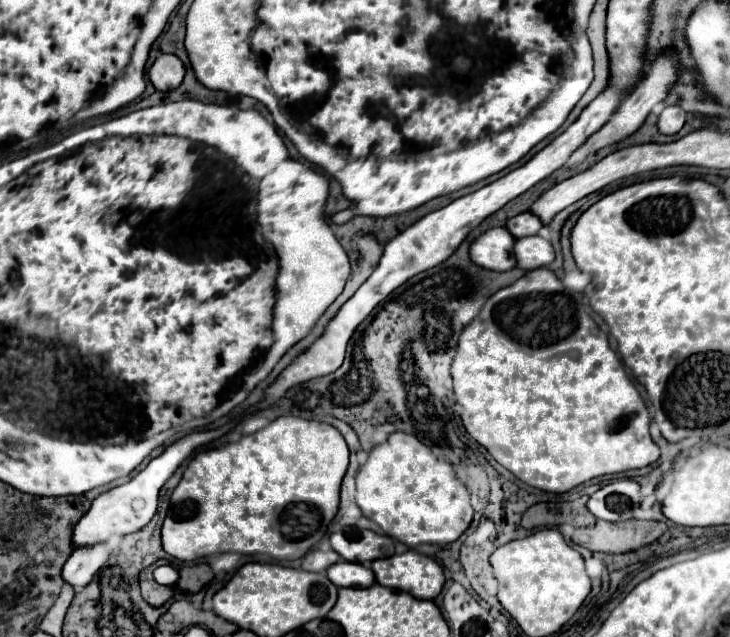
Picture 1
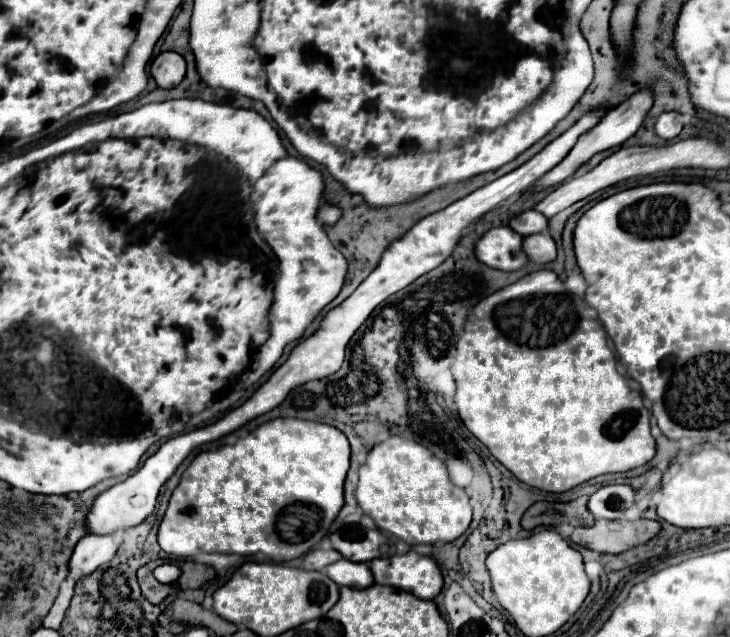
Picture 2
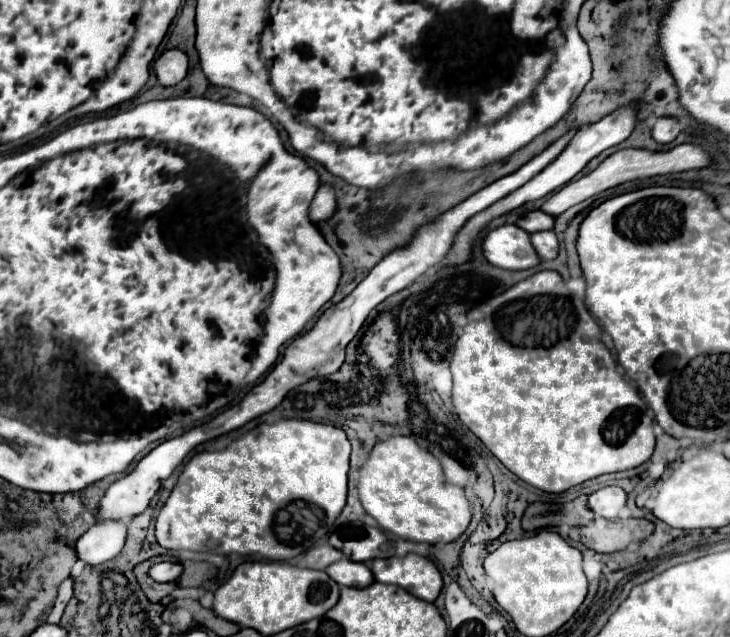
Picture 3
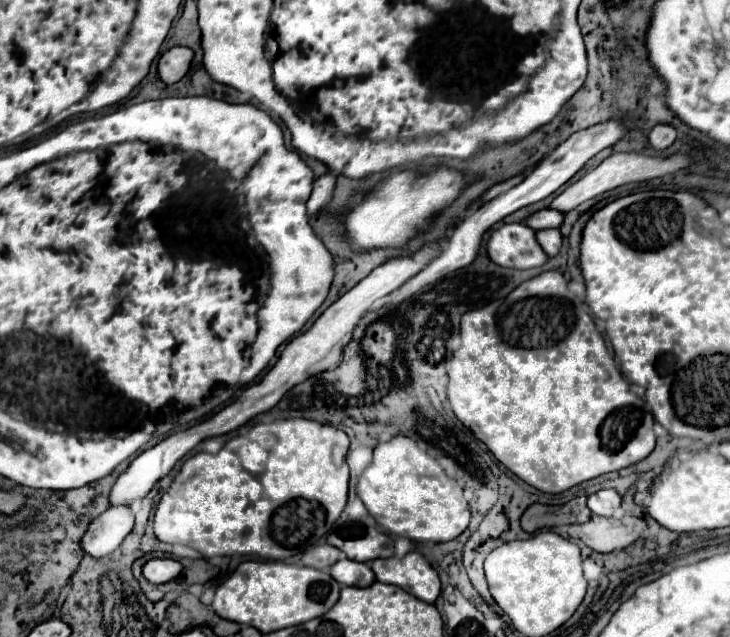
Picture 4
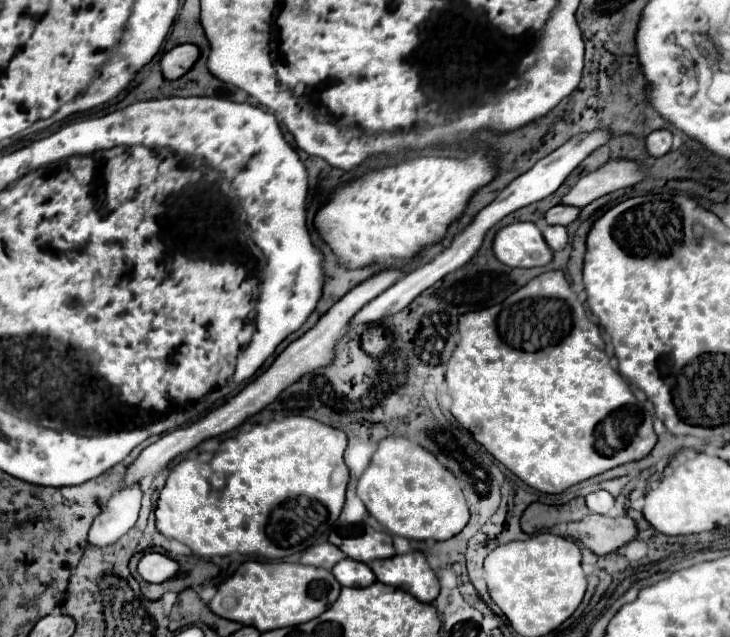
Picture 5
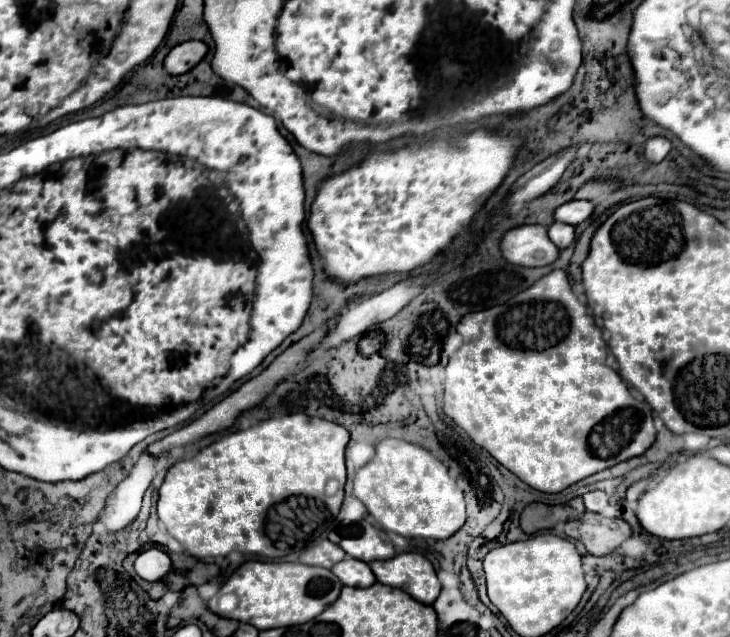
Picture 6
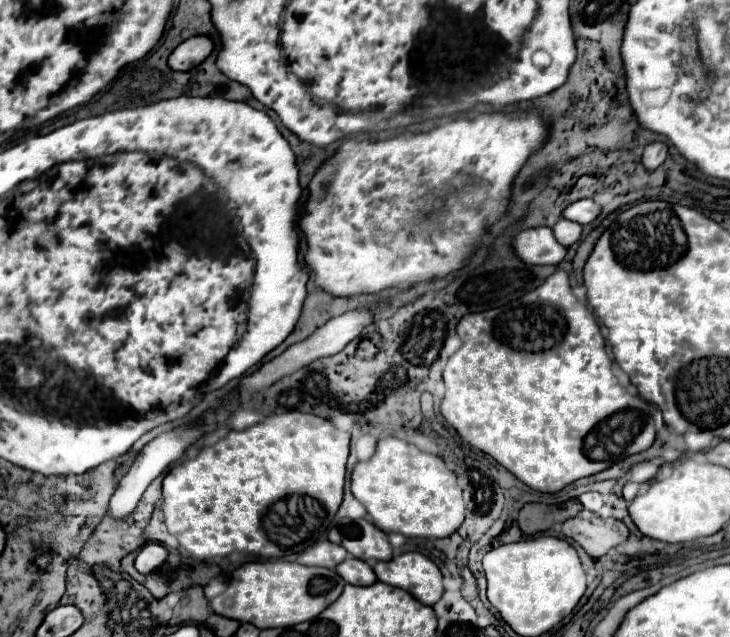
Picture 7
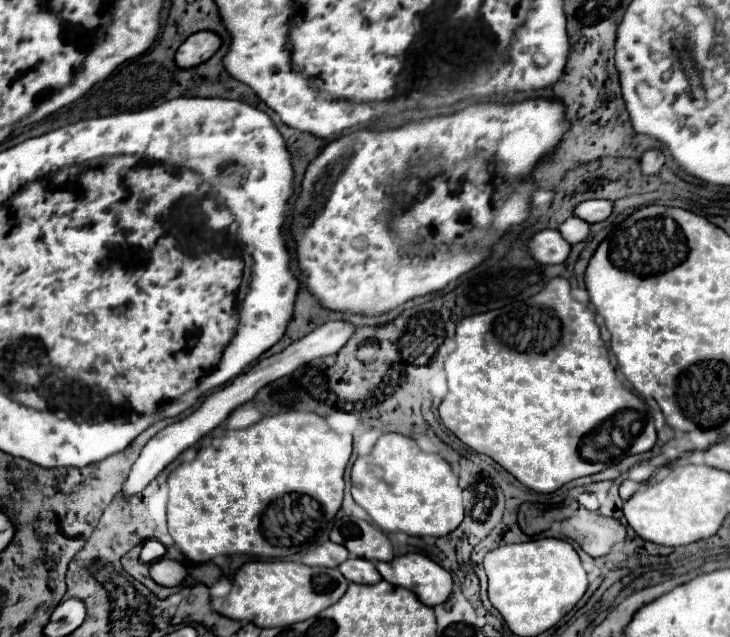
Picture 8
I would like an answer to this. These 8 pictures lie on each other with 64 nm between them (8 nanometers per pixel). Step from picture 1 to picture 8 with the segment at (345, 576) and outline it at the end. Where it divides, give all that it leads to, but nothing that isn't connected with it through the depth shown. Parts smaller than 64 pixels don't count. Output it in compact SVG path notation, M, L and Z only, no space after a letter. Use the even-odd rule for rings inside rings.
M350 556L346 562L342 562L338 570L346 576L348 582L356 582L356 584L376 584L382 580L382 576L378 576L372 562L360 560L356 556Z

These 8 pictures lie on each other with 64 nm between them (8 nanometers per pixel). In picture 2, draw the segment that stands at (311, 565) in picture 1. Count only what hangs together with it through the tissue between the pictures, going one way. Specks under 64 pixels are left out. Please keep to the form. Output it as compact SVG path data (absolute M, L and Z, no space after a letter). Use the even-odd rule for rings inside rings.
M314 548L310 550L304 558L302 558L302 568L304 570L324 570L326 566L330 566L332 562L340 560L342 554L336 552L334 548L324 550L324 548Z

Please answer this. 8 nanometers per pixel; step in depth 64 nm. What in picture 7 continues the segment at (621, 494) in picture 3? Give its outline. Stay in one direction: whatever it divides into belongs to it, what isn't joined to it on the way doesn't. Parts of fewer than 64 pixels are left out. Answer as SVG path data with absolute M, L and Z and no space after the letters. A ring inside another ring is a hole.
M586 492L580 496L580 502L584 504L586 510L592 510L592 512L598 512L602 508L602 496L598 492Z

